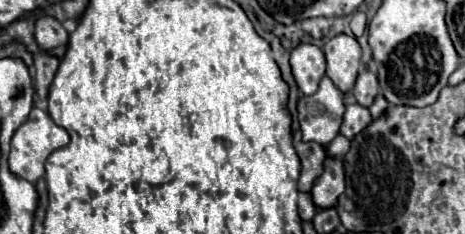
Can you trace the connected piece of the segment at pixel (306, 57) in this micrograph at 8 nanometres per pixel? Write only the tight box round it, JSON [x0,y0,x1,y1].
[291,44,325,96]

